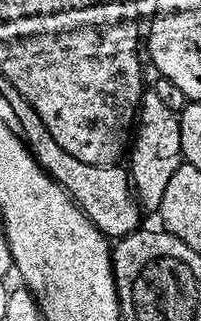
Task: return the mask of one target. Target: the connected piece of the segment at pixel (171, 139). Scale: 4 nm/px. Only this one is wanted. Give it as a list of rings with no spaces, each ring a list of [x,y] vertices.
[[[154,88],[145,89],[134,124],[128,154],[128,171],[137,202],[145,210],[159,211],[162,195],[181,163],[181,126],[177,113],[162,103]]]

